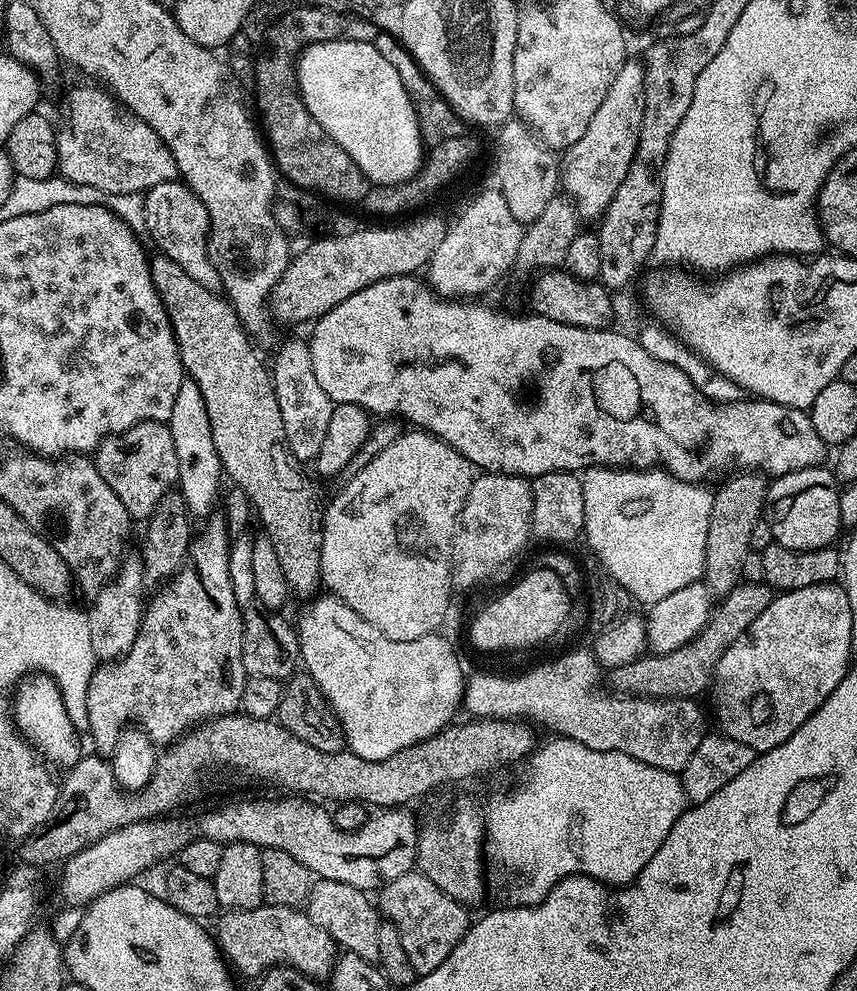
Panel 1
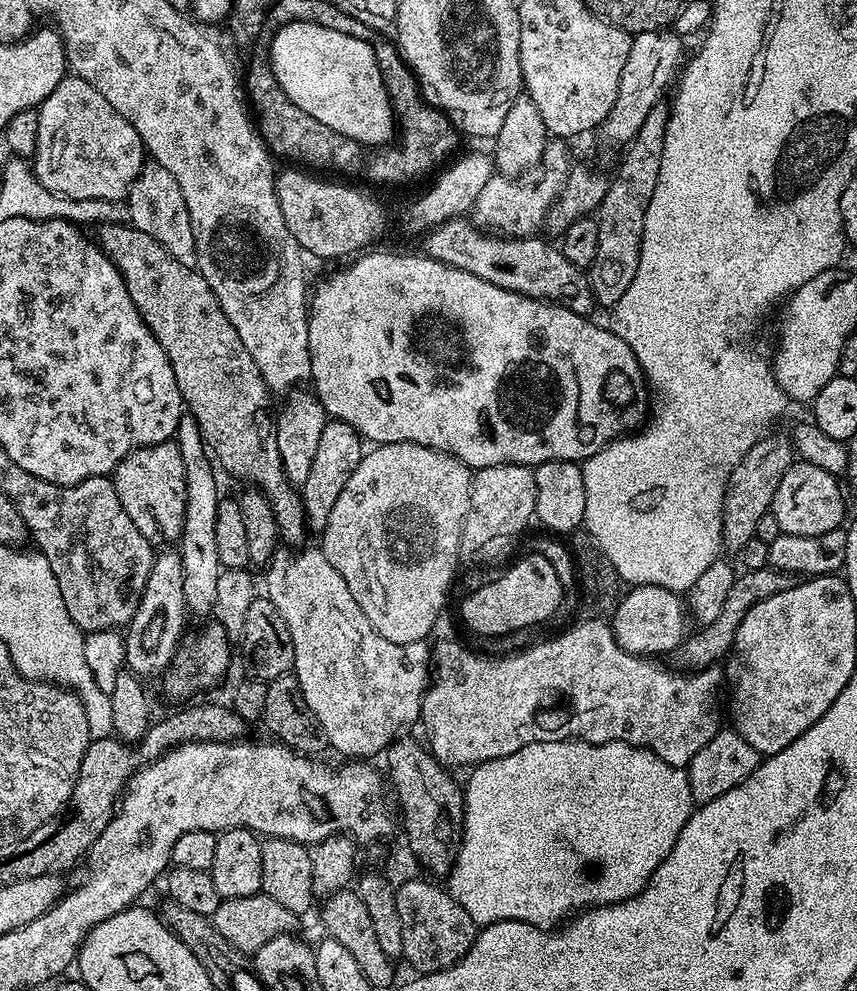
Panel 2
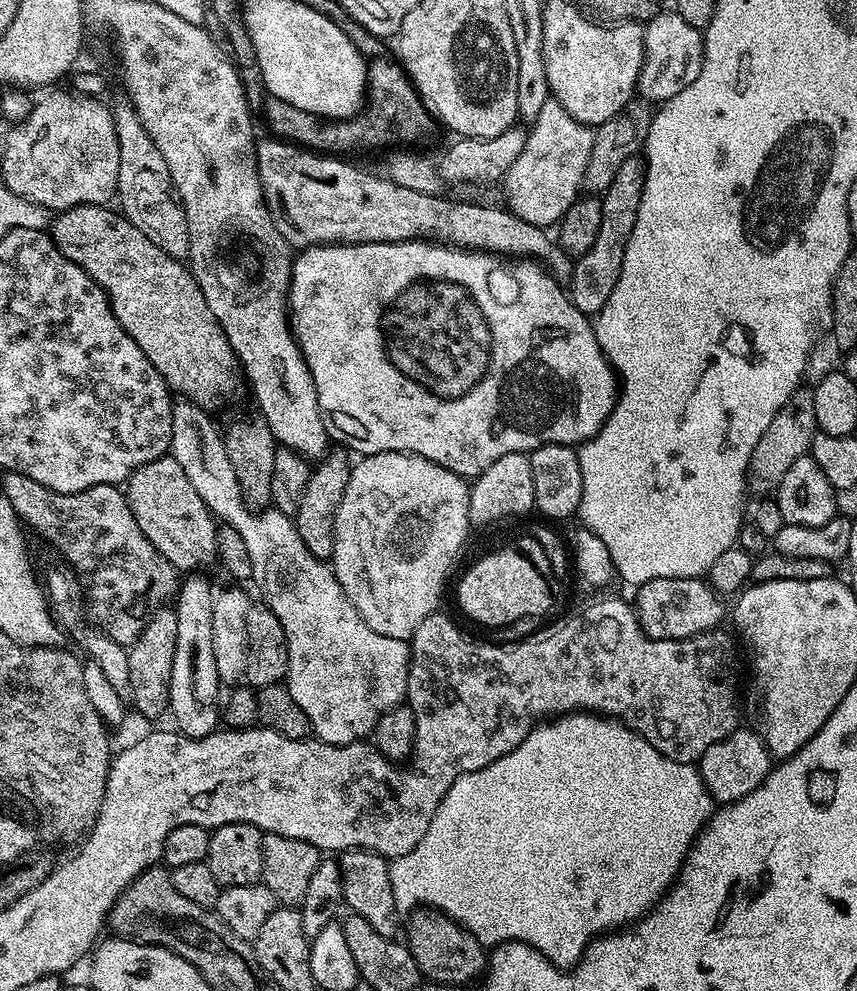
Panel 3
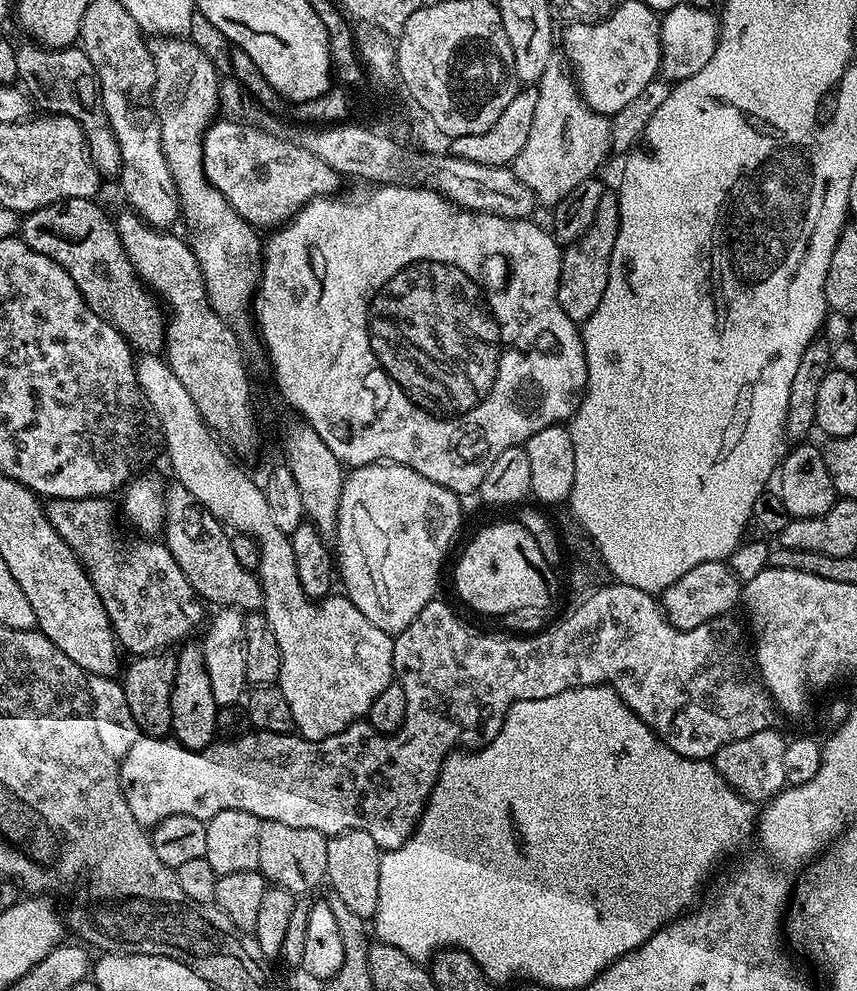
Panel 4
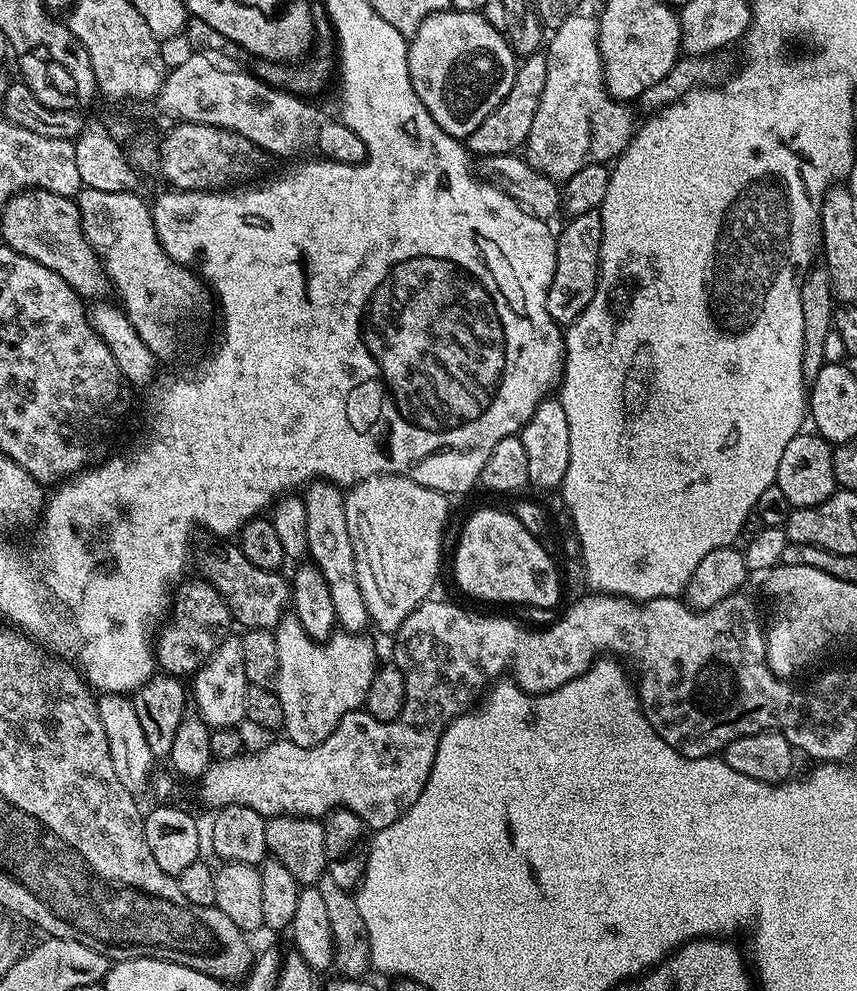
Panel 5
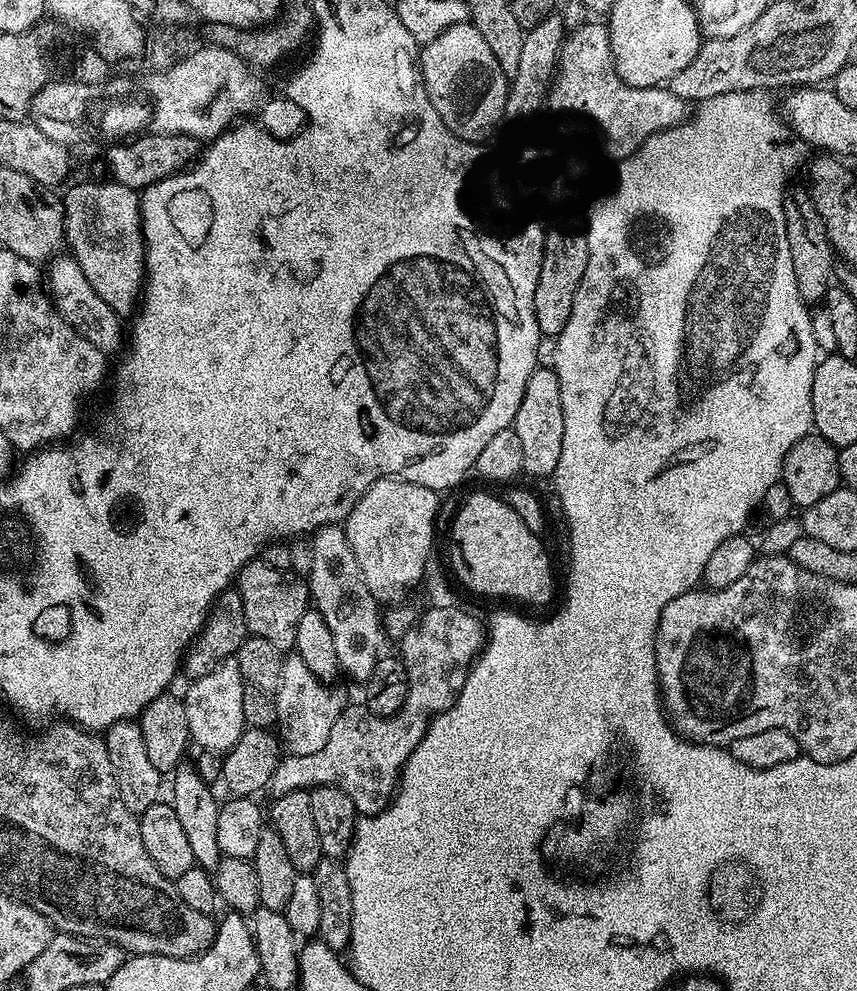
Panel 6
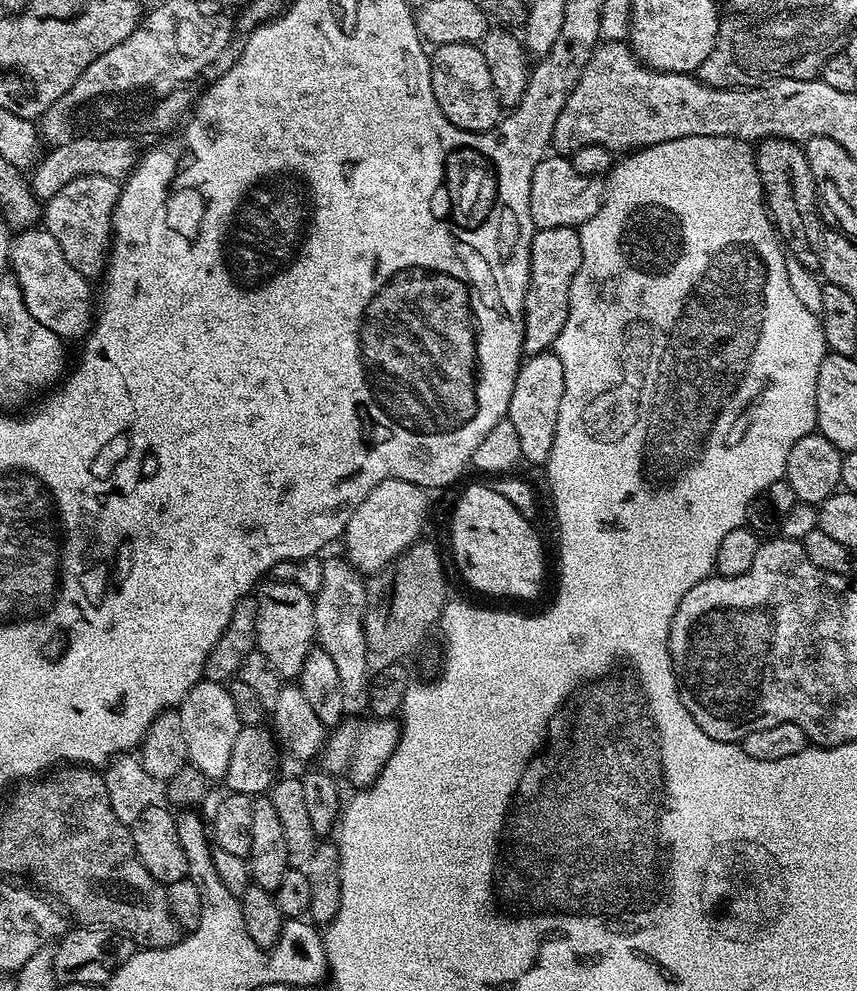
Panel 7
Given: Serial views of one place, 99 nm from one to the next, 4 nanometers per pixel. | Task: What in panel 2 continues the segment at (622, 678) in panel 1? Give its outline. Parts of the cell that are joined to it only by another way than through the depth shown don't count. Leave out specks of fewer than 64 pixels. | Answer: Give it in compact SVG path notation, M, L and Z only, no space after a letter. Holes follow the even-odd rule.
M777 568L741 571L736 577L734 586L730 586L730 594L722 605L718 618L714 618L714 622L697 627L695 631L685 636L683 644L671 653L671 663L680 670L699 670L719 665L731 653L732 643L738 634L738 626L742 626L742 618L746 618L750 606L758 606L758 602L774 598L774 594L782 594L782 590L794 590L794 586L798 586L801 582L802 578L798 574L790 574Z

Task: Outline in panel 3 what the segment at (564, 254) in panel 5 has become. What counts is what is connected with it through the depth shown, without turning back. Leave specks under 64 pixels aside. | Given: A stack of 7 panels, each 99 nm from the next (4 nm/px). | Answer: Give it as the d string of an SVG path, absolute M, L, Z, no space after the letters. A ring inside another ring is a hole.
M639 155L622 162L618 174L614 174L614 182L610 182L608 189L602 193L602 227L598 229L598 238L594 238L594 246L590 246L590 250L573 263L566 291L572 304L585 314L600 312L614 286L618 286L622 258L626 258L626 242L630 242L630 230L634 230L634 218L638 218L638 202L644 189L644 166L645 161Z

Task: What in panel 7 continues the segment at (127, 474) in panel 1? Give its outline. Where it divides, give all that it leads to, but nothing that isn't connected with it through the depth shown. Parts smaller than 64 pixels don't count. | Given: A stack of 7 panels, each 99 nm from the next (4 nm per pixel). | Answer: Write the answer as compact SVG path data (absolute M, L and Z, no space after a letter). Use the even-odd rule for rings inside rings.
M268 578L259 585L256 601L256 648L270 662L281 681L292 682L299 677L306 654L314 647L316 640L316 619L314 618L314 596L307 593L295 580L280 581Z

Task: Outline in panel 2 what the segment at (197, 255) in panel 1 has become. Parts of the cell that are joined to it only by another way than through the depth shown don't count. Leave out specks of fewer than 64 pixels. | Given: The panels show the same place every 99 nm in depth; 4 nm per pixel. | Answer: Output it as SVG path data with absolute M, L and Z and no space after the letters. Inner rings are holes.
M155 162L145 163L140 176L130 186L126 207L132 227L150 234L150 238L174 254L178 262L196 268L196 243L190 214L186 210L186 198L182 198L182 186L174 182L174 174L170 174L170 170Z

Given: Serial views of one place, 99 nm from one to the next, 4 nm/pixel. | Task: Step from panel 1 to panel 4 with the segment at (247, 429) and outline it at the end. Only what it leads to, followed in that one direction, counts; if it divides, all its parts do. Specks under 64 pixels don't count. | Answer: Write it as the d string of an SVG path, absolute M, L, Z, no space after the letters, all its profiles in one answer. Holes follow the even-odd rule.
M82 197L42 206L41 209L36 209L23 217L18 229L19 235L26 242L26 246L30 246L30 250L46 254L46 258L58 262L58 266L62 266L62 270L66 270L66 274L74 278L74 286L78 286L82 298L88 303L90 310L98 314L98 318L117 328L125 340L141 353L159 353L164 347L165 309L158 303L157 297L144 287L143 280L134 270L118 238L118 230L113 219L110 216L108 218L96 203L95 199Z

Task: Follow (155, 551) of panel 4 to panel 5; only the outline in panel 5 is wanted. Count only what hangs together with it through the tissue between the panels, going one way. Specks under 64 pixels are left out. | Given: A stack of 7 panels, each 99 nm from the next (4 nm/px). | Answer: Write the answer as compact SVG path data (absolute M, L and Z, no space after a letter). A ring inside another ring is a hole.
M203 578L185 579L175 589L170 619L159 629L160 636L158 632L154 640L157 665L167 675L191 677L210 658L210 654L214 654L220 643L228 639L233 628L232 612L226 606L222 594Z

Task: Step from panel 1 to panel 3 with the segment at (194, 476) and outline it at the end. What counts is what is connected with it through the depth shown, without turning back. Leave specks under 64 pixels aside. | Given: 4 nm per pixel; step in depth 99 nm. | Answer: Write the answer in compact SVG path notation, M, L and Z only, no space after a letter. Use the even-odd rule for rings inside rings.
M204 574L185 575L174 597L174 607L178 618L178 638L174 645L174 666L170 666L168 712L176 719L175 727L179 731L201 740L203 736L217 731L222 720L222 685L218 678L218 666L214 662L214 587Z

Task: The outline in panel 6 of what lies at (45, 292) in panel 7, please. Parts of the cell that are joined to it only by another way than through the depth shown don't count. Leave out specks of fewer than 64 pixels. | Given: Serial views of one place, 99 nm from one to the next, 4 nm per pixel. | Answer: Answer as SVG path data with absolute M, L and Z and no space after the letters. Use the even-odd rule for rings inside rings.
M60 254L48 266L48 272L46 268L46 291L52 297L52 304L60 313L60 317L71 328L78 330L78 334L82 334L82 338L86 338L86 342L93 344L100 352L111 354L111 352L117 351L116 353L119 353L122 341L126 336L125 329L120 329L121 317L117 316L114 310L110 310L110 306L106 306L106 302L102 302L102 298L98 298L98 294L94 294L90 282L86 282L86 274L82 274L78 262L72 259L71 255Z

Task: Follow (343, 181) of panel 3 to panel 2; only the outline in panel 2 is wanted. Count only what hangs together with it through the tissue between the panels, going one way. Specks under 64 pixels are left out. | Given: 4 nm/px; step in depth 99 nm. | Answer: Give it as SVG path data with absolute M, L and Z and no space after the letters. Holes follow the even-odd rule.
M296 166L285 169L276 178L282 218L290 234L298 238L298 246L302 246L309 257L317 256L320 260L340 260L343 256L352 258L371 249L375 240L383 238L388 228L388 212L378 197L355 188L357 185L352 182L325 178ZM457 218L442 222L437 228L423 233L422 252L431 260L447 264L450 268L466 270L502 290L517 292L532 300L544 300L547 304L574 310L574 314L579 316L591 317L592 308L595 309L597 303L588 285L585 269L574 266L574 262L563 256L555 243L547 244L540 239L539 235L493 234L477 226L471 219Z

